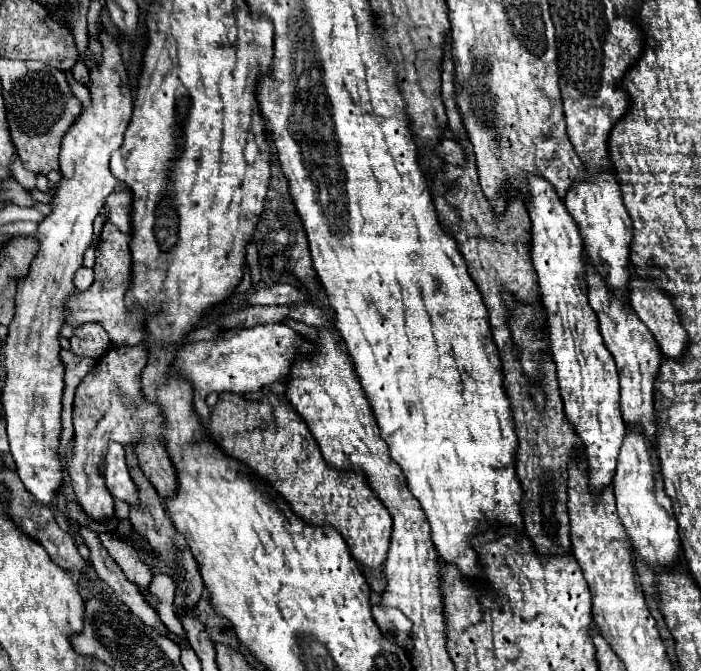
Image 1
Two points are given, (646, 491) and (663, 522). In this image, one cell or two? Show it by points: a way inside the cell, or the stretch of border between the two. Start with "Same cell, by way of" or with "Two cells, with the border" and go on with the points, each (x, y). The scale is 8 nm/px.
Same cell, by way of (651, 507)

